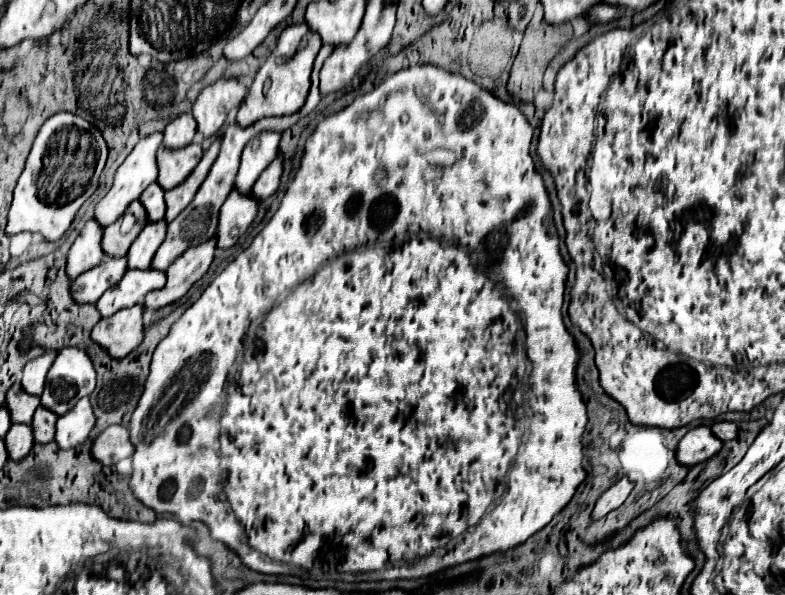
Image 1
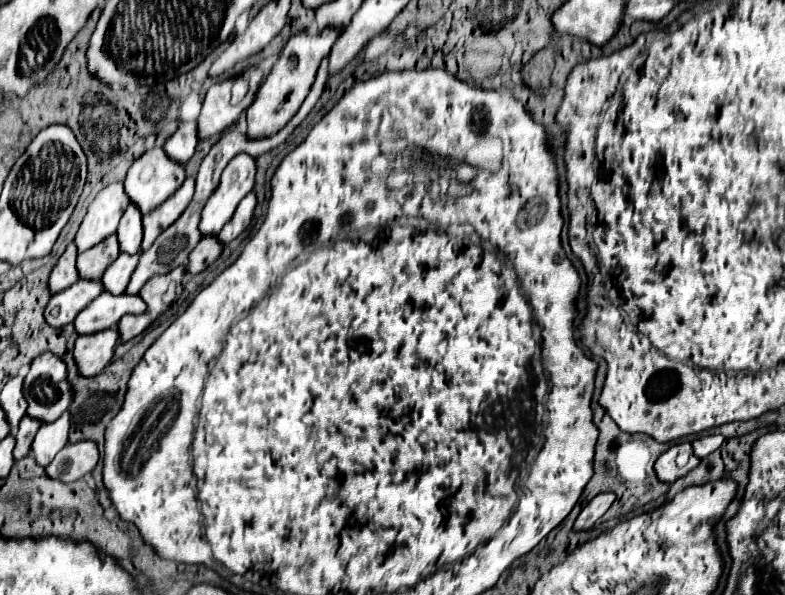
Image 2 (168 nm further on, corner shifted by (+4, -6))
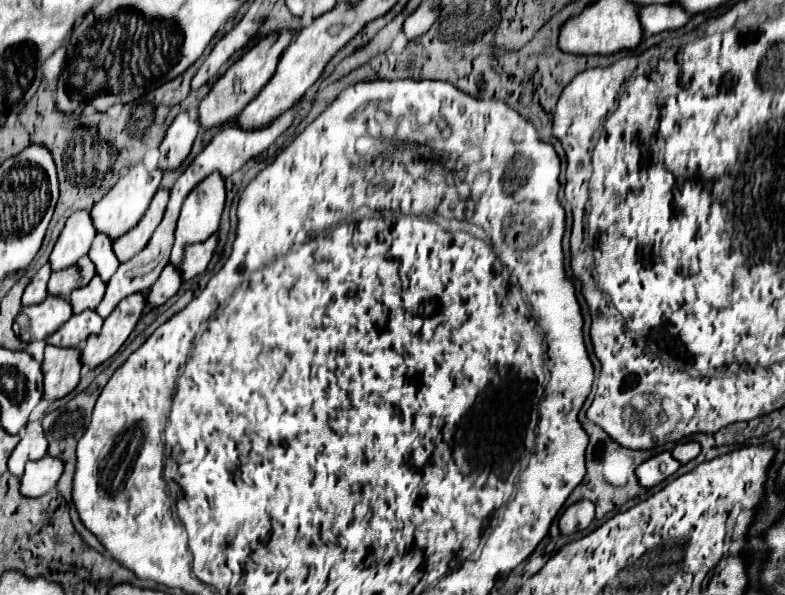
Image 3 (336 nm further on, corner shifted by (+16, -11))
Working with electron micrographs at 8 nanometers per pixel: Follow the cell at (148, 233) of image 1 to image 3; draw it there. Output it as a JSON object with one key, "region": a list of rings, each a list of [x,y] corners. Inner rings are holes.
{"region":[[[92,277],[92,281],[86,287],[72,291],[72,295],[68,299],[70,305],[72,305],[72,311],[74,313],[82,313],[86,309],[96,309],[98,303],[104,297],[104,287],[106,287],[106,283],[102,279]]]}

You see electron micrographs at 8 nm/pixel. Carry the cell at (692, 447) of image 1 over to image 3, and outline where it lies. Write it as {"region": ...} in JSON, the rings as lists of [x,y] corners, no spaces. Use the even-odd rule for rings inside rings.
{"region":[[[662,451],[662,453],[650,457],[648,461],[644,461],[644,463],[636,469],[636,477],[638,477],[640,485],[648,489],[648,487],[654,487],[654,485],[658,485],[660,481],[664,481],[668,475],[676,473],[678,467],[680,467],[680,463],[676,463],[668,451]],[[660,465],[666,465],[666,471],[662,471]]]}

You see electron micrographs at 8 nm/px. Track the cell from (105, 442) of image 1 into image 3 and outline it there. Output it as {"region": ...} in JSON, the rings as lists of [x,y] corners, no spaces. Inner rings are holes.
{"region":[[[50,455],[28,463],[24,475],[20,477],[20,493],[24,497],[40,497],[52,491],[56,479],[60,479],[62,467],[64,463],[60,463],[60,459],[52,459]]]}

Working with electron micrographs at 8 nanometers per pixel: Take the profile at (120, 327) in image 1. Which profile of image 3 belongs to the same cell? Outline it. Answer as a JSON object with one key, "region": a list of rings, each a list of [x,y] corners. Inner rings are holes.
{"region":[[[46,345],[44,361],[42,361],[42,373],[46,379],[42,399],[56,401],[76,389],[82,369],[78,357],[80,357],[78,349],[58,349]]]}

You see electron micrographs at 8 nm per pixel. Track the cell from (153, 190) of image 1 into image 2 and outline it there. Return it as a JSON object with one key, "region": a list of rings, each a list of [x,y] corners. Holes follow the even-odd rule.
{"region":[[[130,204],[124,212],[120,226],[118,226],[118,238],[120,238],[120,250],[128,254],[136,254],[140,250],[140,242],[144,236],[142,226],[142,212],[136,204]]]}

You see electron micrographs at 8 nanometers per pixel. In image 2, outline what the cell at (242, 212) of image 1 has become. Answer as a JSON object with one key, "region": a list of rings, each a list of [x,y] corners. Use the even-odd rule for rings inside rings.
{"region":[[[208,234],[206,238],[200,240],[200,244],[196,246],[196,250],[192,250],[192,254],[188,258],[186,270],[190,274],[202,272],[204,268],[208,268],[222,254],[222,248],[224,248],[224,244],[218,240],[218,236]]]}

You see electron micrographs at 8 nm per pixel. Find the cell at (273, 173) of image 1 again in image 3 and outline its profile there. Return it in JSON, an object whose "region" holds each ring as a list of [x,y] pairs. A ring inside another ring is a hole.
{"region":[[[212,235],[210,239],[206,239],[206,243],[202,243],[202,245],[198,243],[198,245],[188,247],[188,249],[184,251],[184,257],[182,257],[182,261],[180,261],[182,283],[186,283],[186,281],[194,279],[196,275],[204,273],[208,261],[212,259],[212,251],[214,251],[216,243],[218,243],[218,237]]]}

